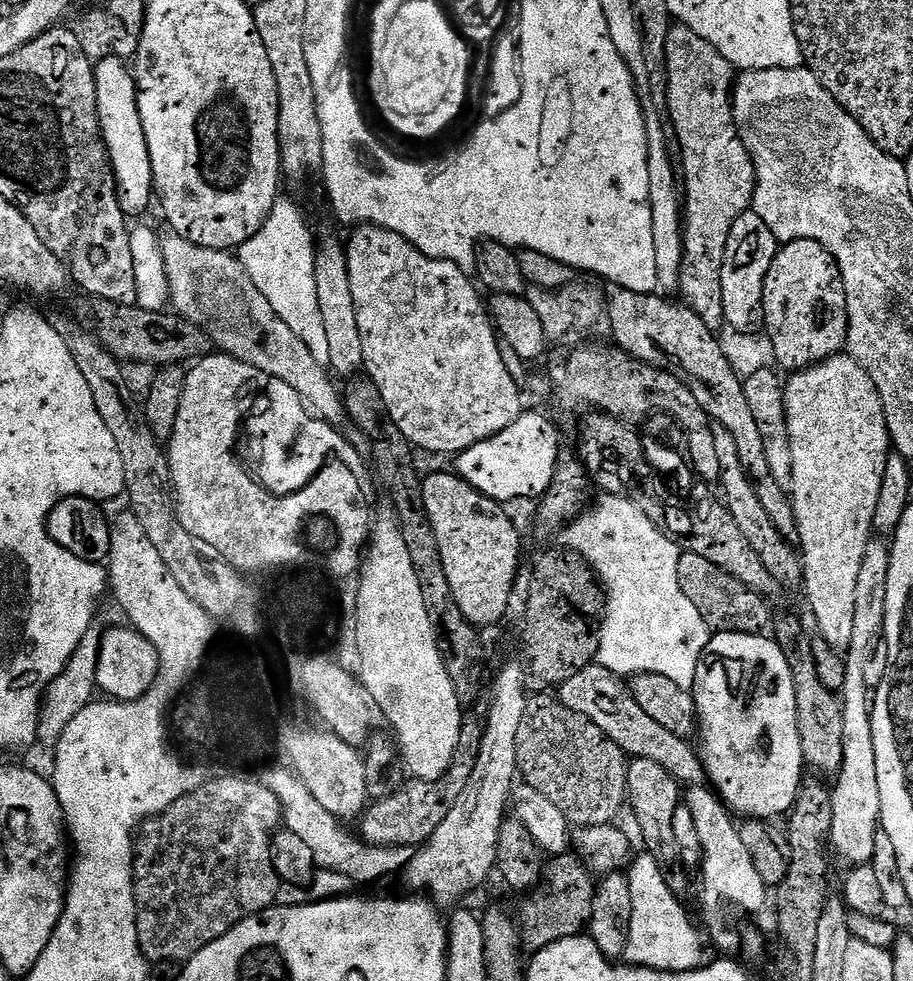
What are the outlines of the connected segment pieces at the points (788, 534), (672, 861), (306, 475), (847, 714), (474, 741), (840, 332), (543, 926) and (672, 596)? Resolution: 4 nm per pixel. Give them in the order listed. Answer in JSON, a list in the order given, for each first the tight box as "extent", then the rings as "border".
[{"extent":[607,286,798,540],"border":[[[615,286],[607,289],[608,309],[612,323],[611,339],[615,347],[628,352],[634,358],[646,362],[655,368],[664,368],[674,374],[698,398],[698,406],[706,410],[709,420],[726,426],[738,449],[738,459],[742,462],[742,470],[746,470],[746,478],[750,478],[750,486],[754,486],[754,494],[762,502],[770,522],[789,540],[798,537],[798,526],[794,518],[792,497],[778,482],[774,482],[774,474],[770,474],[770,462],[766,462],[766,445],[762,443],[762,434],[758,430],[758,422],[754,422],[754,413],[746,402],[744,381],[731,369],[722,354],[719,335],[702,322],[694,310],[650,292],[635,292]]]},{"extent":[627,759,689,897],"border":[[[633,759],[628,765],[628,799],[627,807],[632,807],[632,816],[640,823],[640,836],[644,839],[647,855],[660,863],[665,871],[666,886],[676,897],[683,897],[683,892],[688,888],[689,873],[684,870],[671,872],[672,867],[680,864],[680,851],[678,838],[674,838],[674,810],[682,806],[682,785],[677,782],[658,762]]]},{"extent":[233,372,370,498],"border":[[[257,372],[254,391],[250,393],[250,398],[244,400],[239,423],[236,424],[235,436],[233,437],[234,462],[240,472],[248,475],[250,482],[256,484],[256,488],[261,488],[266,494],[278,498],[290,498],[297,495],[298,490],[306,490],[308,483],[334,458],[335,463],[347,466],[347,469],[354,474],[354,478],[358,478],[358,484],[367,489],[370,484],[368,481],[370,472],[366,467],[365,457],[363,460],[360,457],[363,455],[353,444],[349,444],[347,435],[341,434],[339,436],[336,433],[339,431],[333,425],[319,420],[317,416],[306,420],[304,418],[306,413],[308,411],[302,406],[298,394],[294,394],[294,390],[290,390],[290,386],[286,386],[286,382],[282,382],[265,372]]]},{"extent":[830,538,890,866],"border":[[[873,538],[866,546],[866,554],[862,557],[862,570],[858,574],[858,587],[854,597],[854,638],[850,638],[850,646],[846,653],[845,686],[842,691],[842,766],[834,777],[832,793],[832,821],[830,822],[830,844],[848,863],[848,866],[871,865],[874,854],[874,838],[882,831],[880,827],[880,807],[882,798],[878,794],[878,762],[874,758],[874,730],[872,729],[872,700],[866,682],[866,666],[870,658],[878,650],[876,632],[883,629],[886,622],[886,578],[890,574],[890,548],[883,539]]]},{"extent":[359,719,483,847],"border":[[[465,719],[460,725],[458,746],[446,774],[436,781],[416,777],[407,779],[403,787],[371,803],[359,817],[359,837],[365,843],[376,847],[421,847],[433,836],[434,831],[442,826],[443,819],[457,804],[459,795],[466,790],[477,765],[477,754],[482,746],[483,737],[481,721]]]},{"extent":[763,240,848,374],"border":[[[795,240],[777,251],[770,274],[766,274],[763,327],[773,343],[775,363],[784,367],[788,374],[809,368],[812,364],[821,364],[845,351],[848,342],[846,290],[838,262],[821,244],[813,240]]]},{"extent":[518,854,597,954],"border":[[[565,854],[549,859],[546,879],[535,891],[523,897],[524,905],[518,911],[521,945],[535,954],[562,938],[581,935],[592,921],[597,887],[593,873],[575,855]]]},{"extent":[558,494,710,692],"border":[[[607,494],[599,498],[601,500],[597,504],[595,501],[581,512],[558,536],[558,540],[561,540],[559,543],[565,549],[587,562],[606,593],[602,623],[598,628],[600,645],[595,663],[621,678],[638,674],[662,674],[662,678],[670,678],[670,682],[691,692],[698,674],[698,662],[710,639],[710,631],[694,602],[690,602],[690,598],[682,594],[682,586],[678,586],[681,545],[673,537],[662,534],[652,519],[634,502]]]}]

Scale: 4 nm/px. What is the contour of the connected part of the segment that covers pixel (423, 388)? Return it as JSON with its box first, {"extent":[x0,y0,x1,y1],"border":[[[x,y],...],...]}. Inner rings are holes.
{"extent":[346,224,522,454],"border":[[[362,224],[353,227],[351,232],[352,237],[346,240],[346,251],[350,290],[354,294],[354,310],[358,310],[358,330],[362,333],[363,371],[368,379],[374,382],[374,386],[378,386],[378,394],[382,394],[382,402],[386,402],[386,410],[390,410],[390,418],[394,418],[394,426],[402,430],[402,434],[413,449],[420,451],[421,448],[424,452],[452,452],[451,454],[462,453],[470,446],[506,430],[506,426],[510,426],[510,422],[518,419],[522,411],[520,405],[522,389],[514,382],[514,378],[510,378],[510,373],[506,371],[506,366],[502,362],[502,354],[498,354],[501,341],[498,339],[498,333],[486,307],[485,297],[474,283],[473,277],[463,272],[454,262],[436,260],[432,256],[422,254],[422,250],[406,242],[402,234],[394,234],[376,224]]]}

